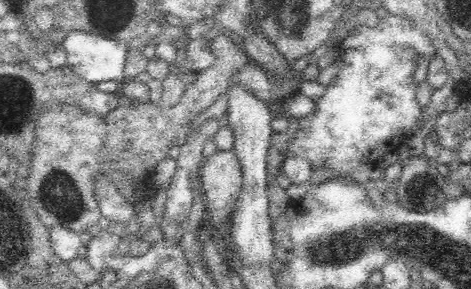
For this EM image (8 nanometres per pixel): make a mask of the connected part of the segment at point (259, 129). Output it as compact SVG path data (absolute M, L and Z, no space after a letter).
M240 83L229 85L228 94L228 126L234 132L233 151L239 159L243 182L239 198L230 220L231 238L238 248L242 260L264 262L277 267L273 243L272 219L269 215L267 155L273 138L271 122L277 116L269 110L268 105L256 99Z

